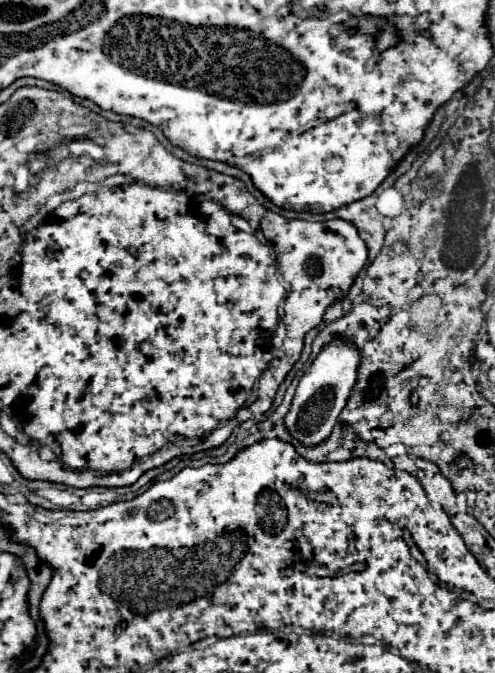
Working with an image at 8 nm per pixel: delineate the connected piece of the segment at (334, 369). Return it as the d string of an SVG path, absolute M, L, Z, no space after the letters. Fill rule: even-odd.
M335 336L329 344L321 348L309 370L299 380L293 404L289 408L289 414L285 416L285 426L293 438L297 438L305 446L317 446L331 434L355 386L359 362L361 362L359 348L353 344L353 340L345 336Z

